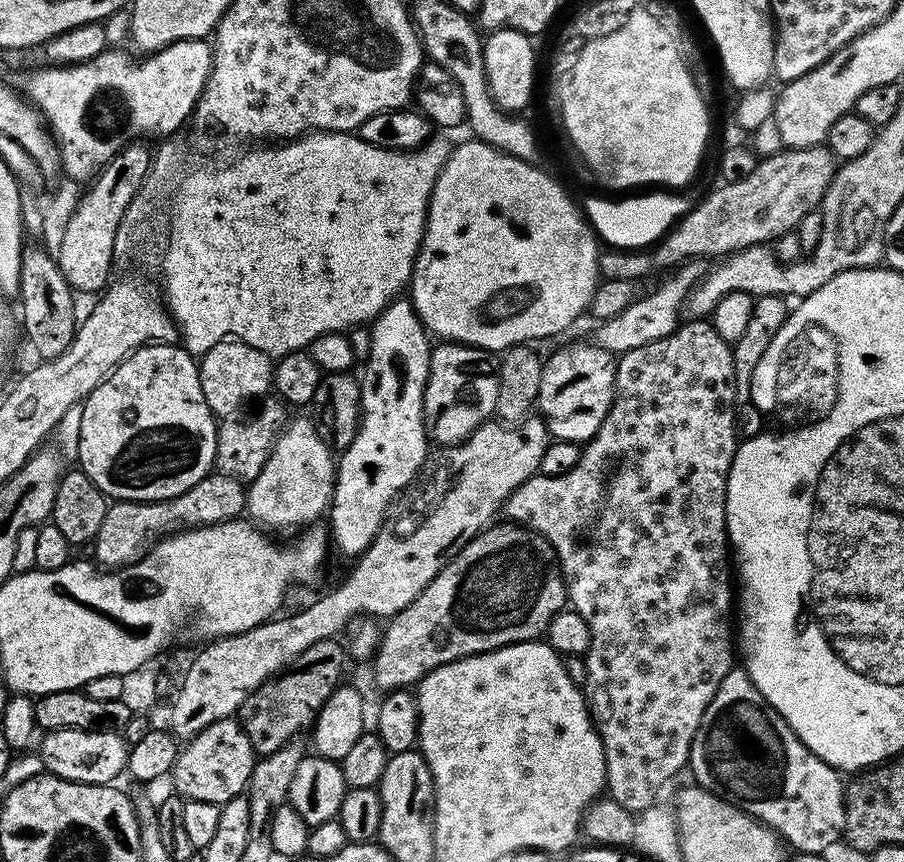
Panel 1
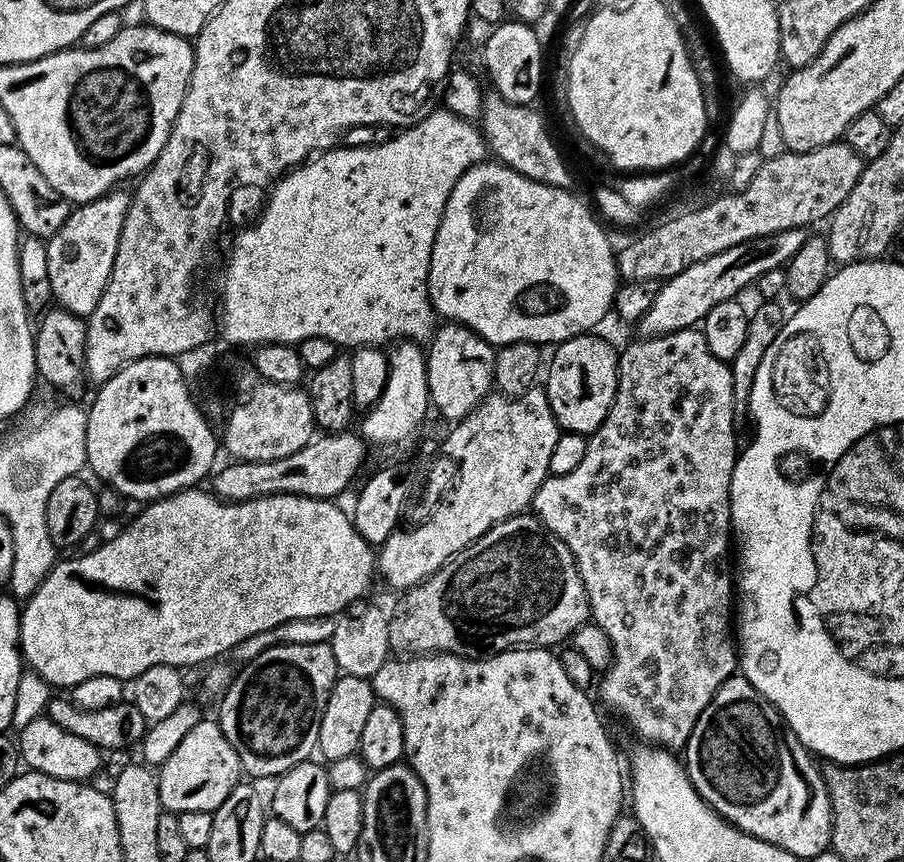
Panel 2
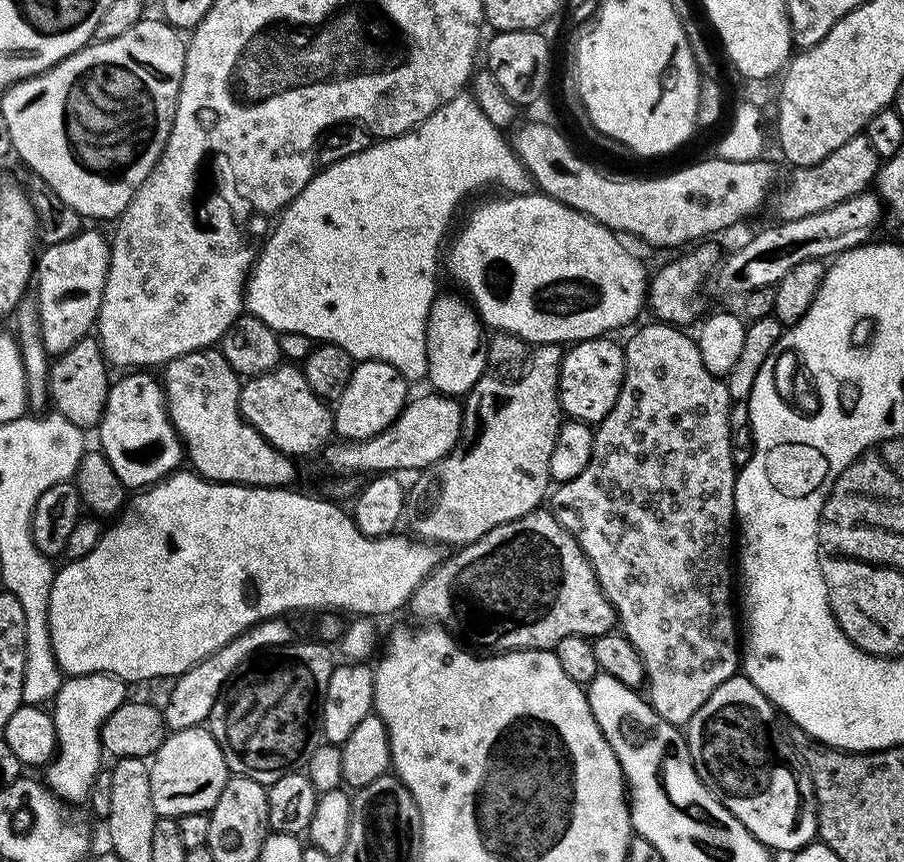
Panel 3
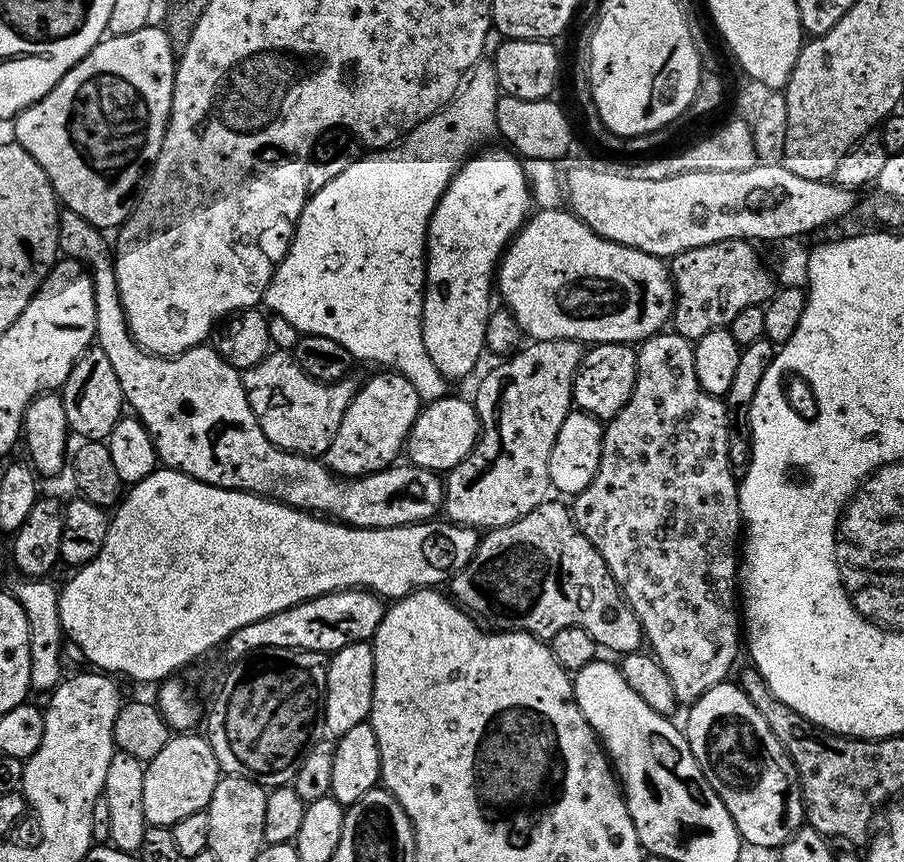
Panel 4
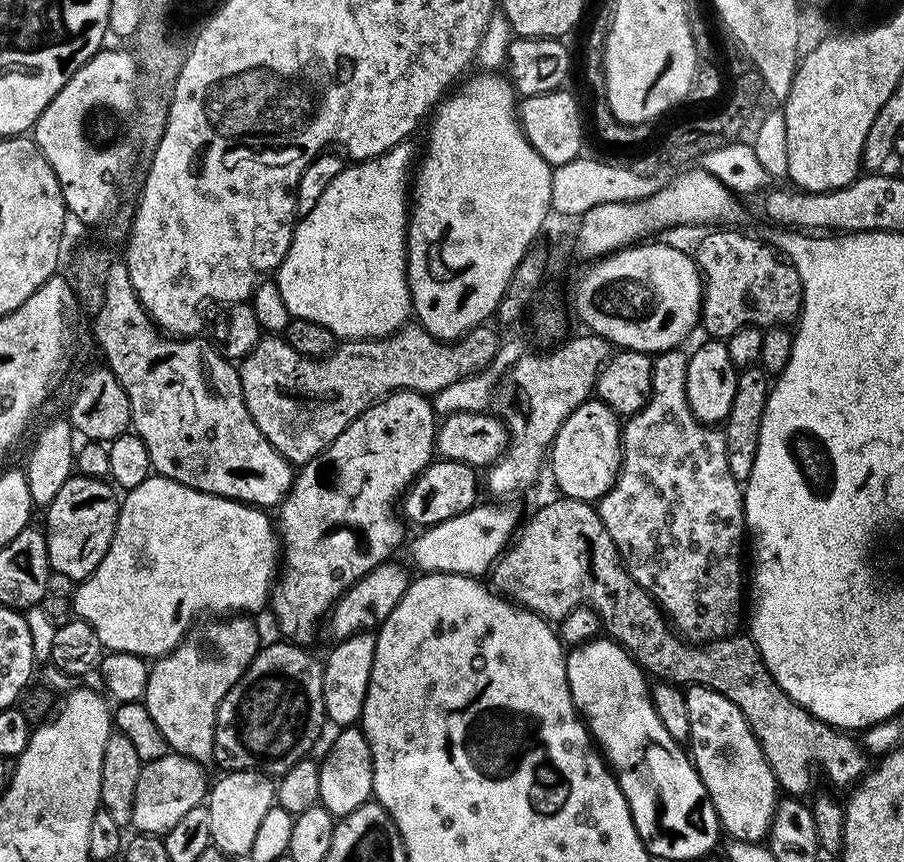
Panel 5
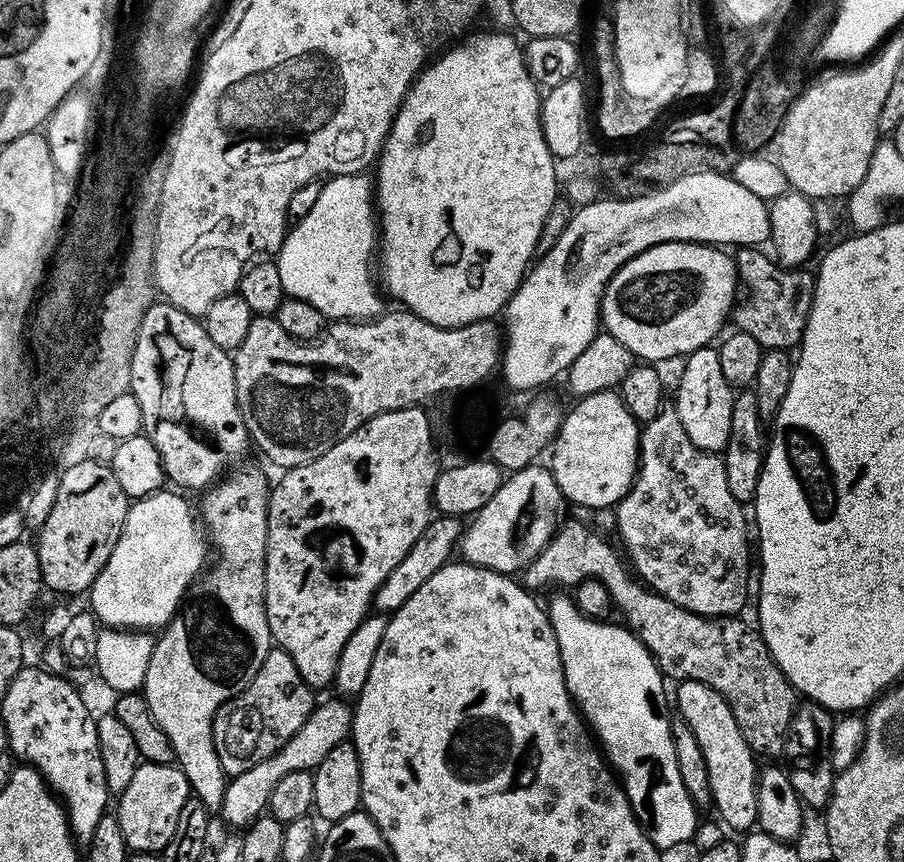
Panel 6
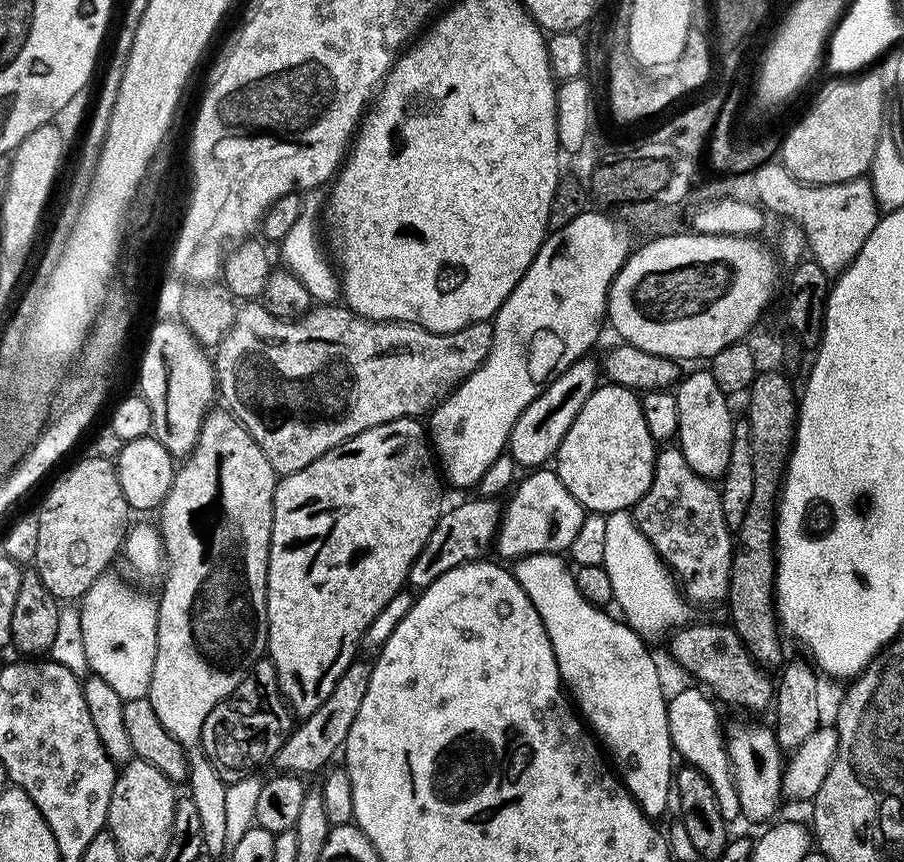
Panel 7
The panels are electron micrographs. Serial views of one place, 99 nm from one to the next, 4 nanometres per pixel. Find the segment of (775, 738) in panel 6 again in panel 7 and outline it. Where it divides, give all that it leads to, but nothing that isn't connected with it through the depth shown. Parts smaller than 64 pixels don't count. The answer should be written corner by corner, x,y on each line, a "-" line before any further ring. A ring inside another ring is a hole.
689,622
683,628
675,629
670,639
673,658
696,679
693,681
711,690
721,705
729,704
730,707
741,708
744,712
764,712
773,707
773,677
768,677
771,675
753,660
742,638
738,638
736,631
727,623

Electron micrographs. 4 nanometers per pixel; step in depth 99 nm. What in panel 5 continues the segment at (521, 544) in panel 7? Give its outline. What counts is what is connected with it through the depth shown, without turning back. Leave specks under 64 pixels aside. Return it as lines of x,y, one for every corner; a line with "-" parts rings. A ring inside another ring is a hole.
512,502
477,503
475,508
466,510
446,522
425,527
424,532
412,544
412,560
420,567
421,573
449,572
463,576
483,577
505,548
512,543
522,524
520,512

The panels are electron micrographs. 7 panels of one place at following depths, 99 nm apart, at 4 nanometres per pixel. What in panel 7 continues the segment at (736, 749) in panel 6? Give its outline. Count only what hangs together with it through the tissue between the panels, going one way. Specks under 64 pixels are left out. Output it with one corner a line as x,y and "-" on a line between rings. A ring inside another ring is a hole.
703,687
684,688
667,697
668,702
668,733
675,755
681,761
706,774
710,787
718,798
718,806
722,810
722,818
729,822
739,821
740,803
736,789
736,773
728,757
725,729
720,729
720,712
717,701

